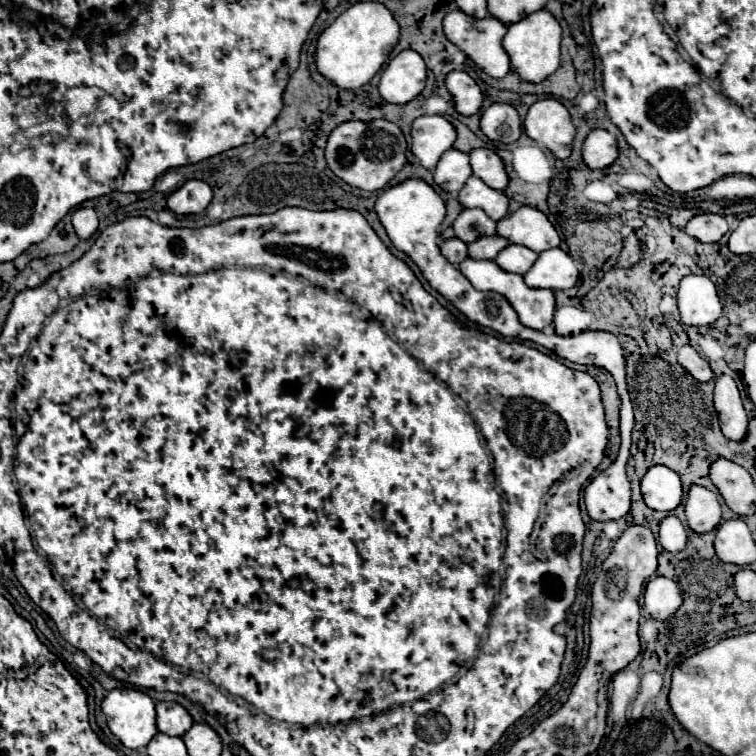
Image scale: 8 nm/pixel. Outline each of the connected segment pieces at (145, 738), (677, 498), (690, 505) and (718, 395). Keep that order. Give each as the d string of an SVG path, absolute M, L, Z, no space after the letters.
M115 688L101 704L111 732L127 748L143 748L157 734L155 702L141 690Z
M651 466L641 480L641 492L645 504L661 512L675 510L683 498L681 480L667 466Z
M691 486L685 502L685 516L693 532L711 532L721 522L721 504L711 490L703 486Z
M719 376L715 382L715 410L719 414L719 424L725 438L741 442L747 436L749 418L741 404L739 388L731 376Z

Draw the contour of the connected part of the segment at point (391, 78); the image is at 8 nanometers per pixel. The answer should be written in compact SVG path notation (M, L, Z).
M415 50L399 52L383 70L379 94L391 104L407 104L425 88L427 66Z

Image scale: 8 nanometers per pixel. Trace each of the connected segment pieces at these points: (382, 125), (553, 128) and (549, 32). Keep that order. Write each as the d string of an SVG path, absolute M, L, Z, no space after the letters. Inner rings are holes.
M371 120L371 122L343 122L339 124L325 148L325 158L333 174L343 182L361 188L361 190L381 190L407 162L405 158L407 142L401 128L389 120Z
M553 96L537 100L525 118L525 132L539 146L553 152L555 158L569 158L575 138L575 124L569 110Z
M545 8L525 16L521 22L511 24L503 38L503 48L507 50L507 54L511 58L511 66L527 82L541 82L557 70L559 44L561 44L561 26L553 18L553 14L549 14L549 10L545 10Z

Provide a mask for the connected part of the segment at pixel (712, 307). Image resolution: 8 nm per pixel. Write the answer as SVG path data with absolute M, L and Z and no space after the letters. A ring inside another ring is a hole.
M691 274L679 286L679 314L687 326L707 326L721 316L717 288L703 274Z

